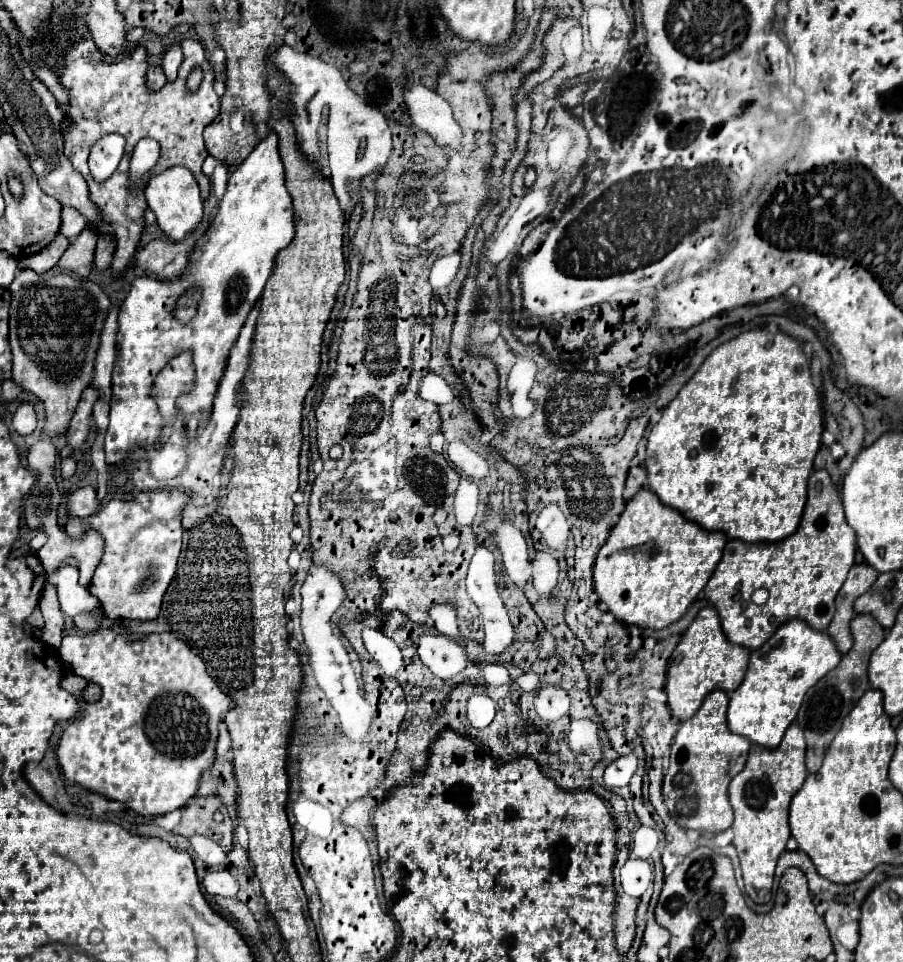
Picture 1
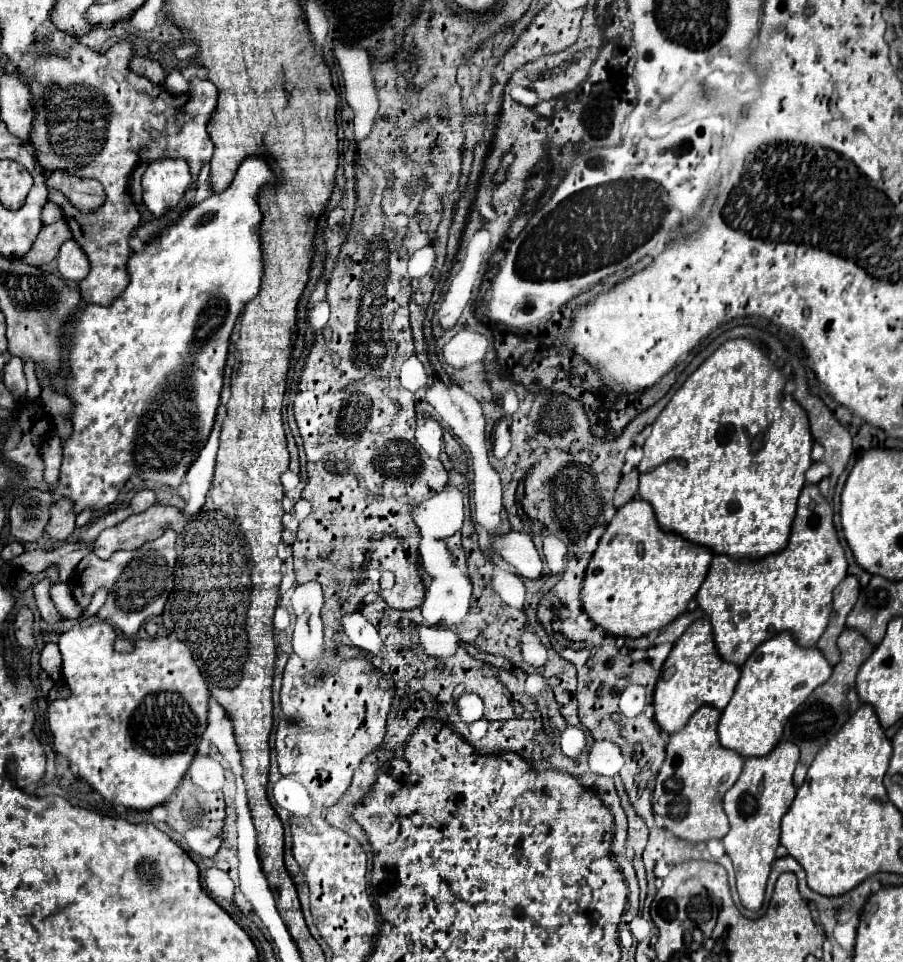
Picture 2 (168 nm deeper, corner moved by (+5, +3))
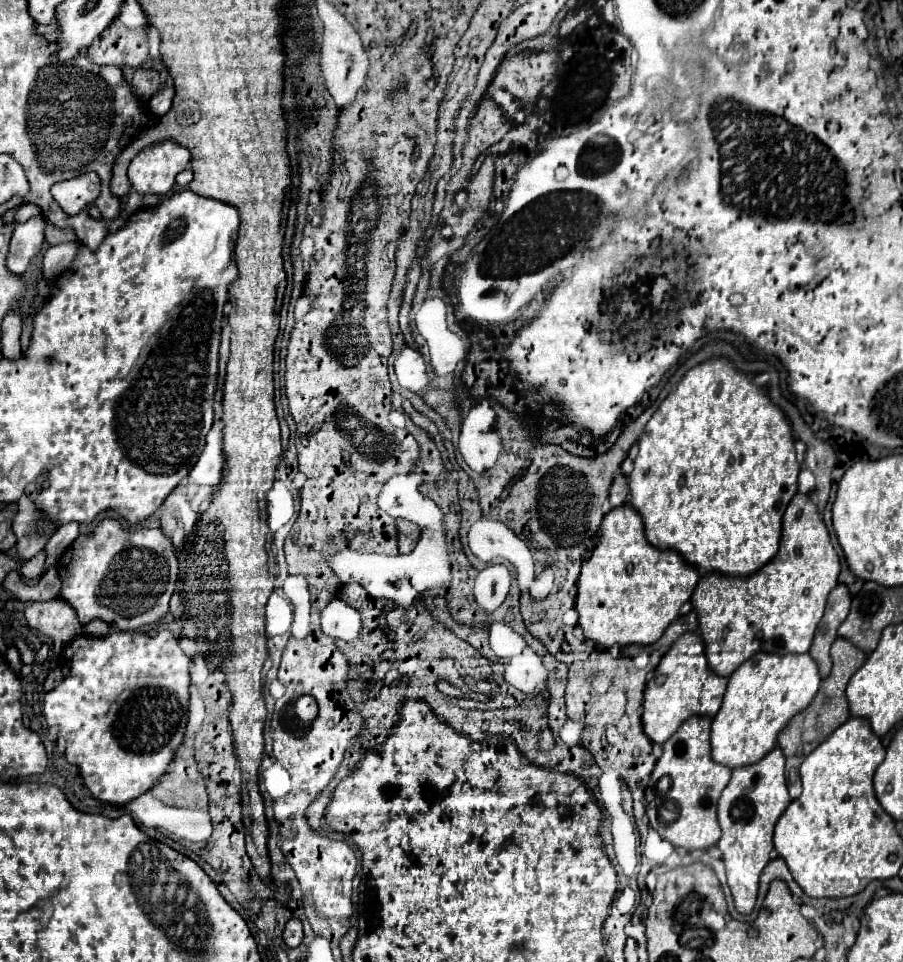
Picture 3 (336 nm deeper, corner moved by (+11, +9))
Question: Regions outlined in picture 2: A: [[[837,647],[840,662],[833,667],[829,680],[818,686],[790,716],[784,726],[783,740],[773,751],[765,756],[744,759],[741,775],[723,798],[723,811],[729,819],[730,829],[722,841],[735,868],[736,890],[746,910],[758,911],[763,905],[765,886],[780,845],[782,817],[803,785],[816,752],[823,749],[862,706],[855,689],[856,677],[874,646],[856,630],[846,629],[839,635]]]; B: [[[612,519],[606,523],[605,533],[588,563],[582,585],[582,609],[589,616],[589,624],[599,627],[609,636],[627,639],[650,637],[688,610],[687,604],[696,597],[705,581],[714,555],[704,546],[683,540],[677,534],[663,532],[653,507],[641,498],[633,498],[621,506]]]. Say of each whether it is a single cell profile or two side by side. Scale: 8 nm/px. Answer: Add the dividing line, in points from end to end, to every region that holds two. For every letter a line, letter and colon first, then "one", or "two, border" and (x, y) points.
A: two, border (783, 740), (791, 741), (799, 751), (799, 757), (792, 775), (793, 785), (797, 789)
B: one

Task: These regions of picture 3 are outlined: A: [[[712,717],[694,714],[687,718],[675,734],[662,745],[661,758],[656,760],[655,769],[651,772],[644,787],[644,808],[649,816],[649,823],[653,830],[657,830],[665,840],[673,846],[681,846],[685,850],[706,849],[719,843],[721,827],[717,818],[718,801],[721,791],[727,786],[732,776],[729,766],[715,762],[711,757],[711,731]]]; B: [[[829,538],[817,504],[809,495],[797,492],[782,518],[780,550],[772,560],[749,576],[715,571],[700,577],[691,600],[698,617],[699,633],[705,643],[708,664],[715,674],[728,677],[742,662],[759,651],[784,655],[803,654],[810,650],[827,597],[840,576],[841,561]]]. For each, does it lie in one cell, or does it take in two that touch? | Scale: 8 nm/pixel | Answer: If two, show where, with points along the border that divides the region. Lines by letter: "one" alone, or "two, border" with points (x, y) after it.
A: one
B: one

